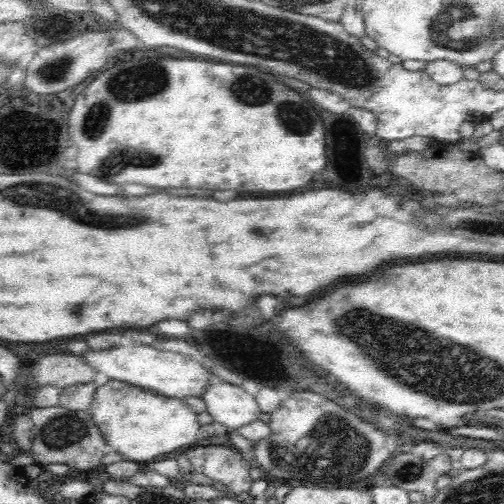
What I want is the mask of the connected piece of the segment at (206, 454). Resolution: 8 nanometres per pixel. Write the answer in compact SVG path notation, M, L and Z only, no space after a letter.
M199 443L186 452L192 468L216 482L222 482L232 494L243 498L253 483L249 458L232 447L204 446Z

